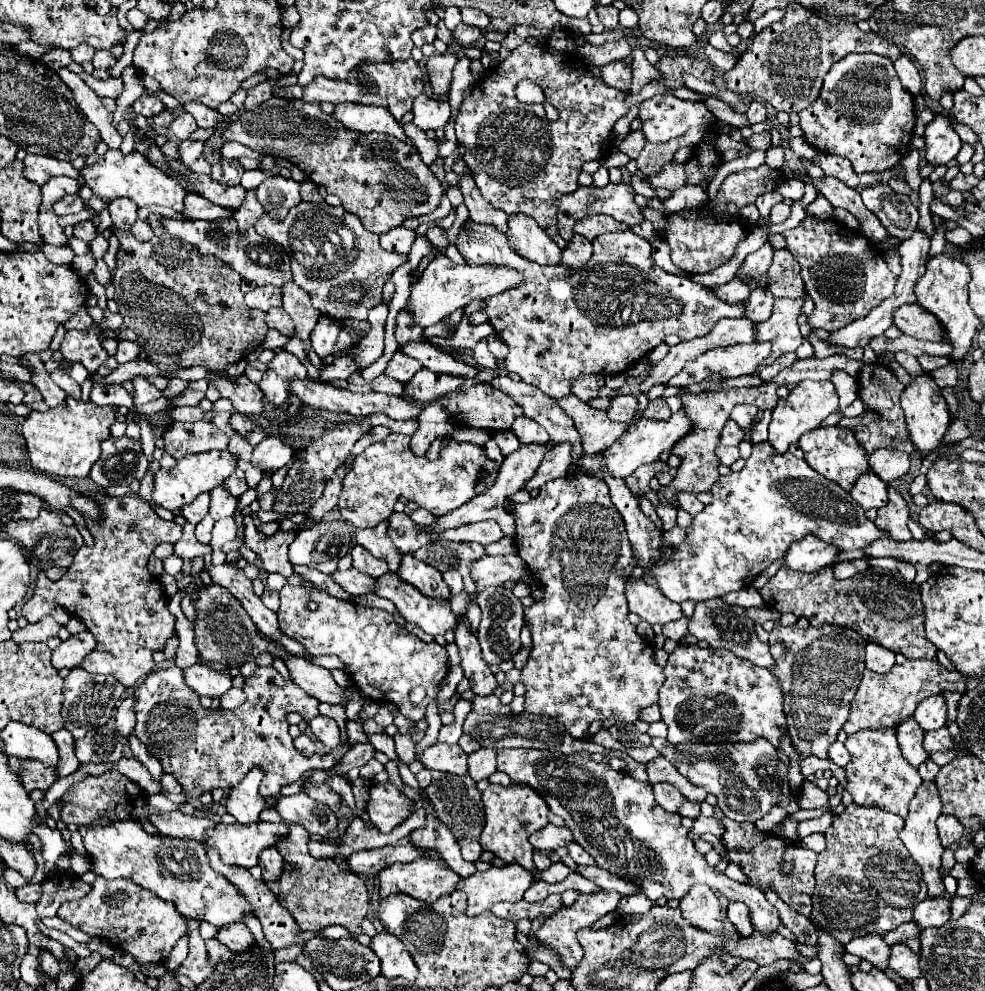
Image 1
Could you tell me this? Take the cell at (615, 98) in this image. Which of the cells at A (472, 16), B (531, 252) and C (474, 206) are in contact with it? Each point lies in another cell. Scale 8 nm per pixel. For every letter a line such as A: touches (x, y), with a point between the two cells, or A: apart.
A: apart
B: touches (531, 218)
C: touches (499, 209)

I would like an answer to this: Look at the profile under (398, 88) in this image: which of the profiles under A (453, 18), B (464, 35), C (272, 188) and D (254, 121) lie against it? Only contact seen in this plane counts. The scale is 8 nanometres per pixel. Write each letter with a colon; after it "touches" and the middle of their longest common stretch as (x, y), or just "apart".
A: apart
B: apart
C: apart
D: touches (310, 102)

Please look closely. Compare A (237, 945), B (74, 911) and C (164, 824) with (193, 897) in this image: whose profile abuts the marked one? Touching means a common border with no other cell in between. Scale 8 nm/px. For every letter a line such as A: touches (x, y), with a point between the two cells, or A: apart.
A: touches (230, 923)
B: touches (166, 900)
C: touches (182, 838)

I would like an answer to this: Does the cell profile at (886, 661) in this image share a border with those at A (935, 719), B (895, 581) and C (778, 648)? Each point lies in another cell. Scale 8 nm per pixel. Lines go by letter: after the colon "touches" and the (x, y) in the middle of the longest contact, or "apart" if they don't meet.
A: apart
B: touches (882, 645)
C: touches (864, 655)

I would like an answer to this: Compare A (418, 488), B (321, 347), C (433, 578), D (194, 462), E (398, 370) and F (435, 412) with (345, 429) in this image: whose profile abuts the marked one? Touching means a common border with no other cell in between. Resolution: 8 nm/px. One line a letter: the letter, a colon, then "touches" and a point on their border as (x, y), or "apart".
A: touches (400, 433)
B: apart
C: apart
D: apart
E: apart
F: touches (416, 428)

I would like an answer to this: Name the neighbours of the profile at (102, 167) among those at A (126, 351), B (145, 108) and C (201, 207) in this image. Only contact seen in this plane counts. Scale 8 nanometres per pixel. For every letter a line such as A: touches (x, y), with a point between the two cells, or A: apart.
A: apart
B: apart
C: touches (183, 201)

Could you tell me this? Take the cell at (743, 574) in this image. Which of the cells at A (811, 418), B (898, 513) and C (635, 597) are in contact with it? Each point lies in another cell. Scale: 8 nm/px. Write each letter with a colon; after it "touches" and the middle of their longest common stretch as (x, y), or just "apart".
A: touches (775, 449)
B: touches (880, 529)
C: touches (667, 597)

